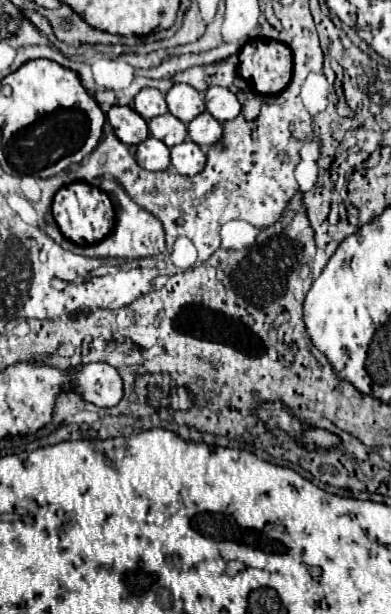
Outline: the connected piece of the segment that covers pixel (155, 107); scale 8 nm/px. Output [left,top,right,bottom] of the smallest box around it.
[134,89,168,121]

